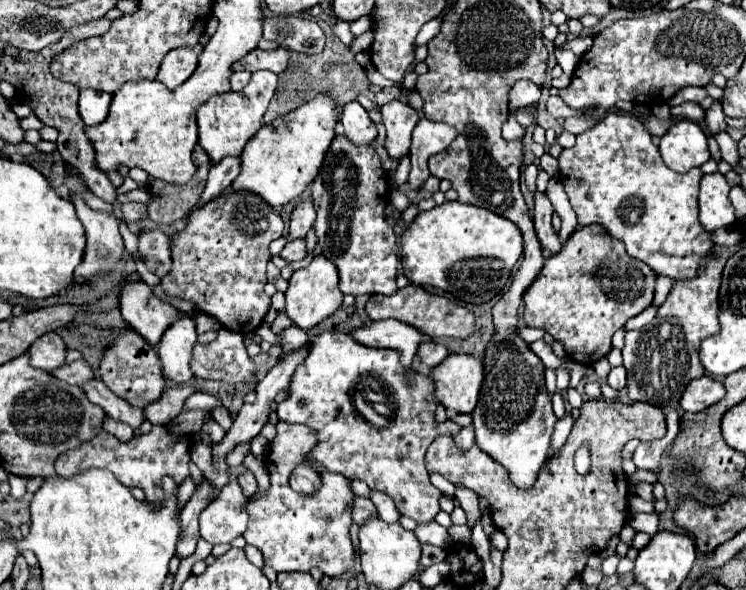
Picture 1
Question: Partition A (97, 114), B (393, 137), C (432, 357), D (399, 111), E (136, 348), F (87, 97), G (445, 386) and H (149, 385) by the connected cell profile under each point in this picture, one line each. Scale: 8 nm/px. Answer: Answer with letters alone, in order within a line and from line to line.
A F
B D
C
E H
G

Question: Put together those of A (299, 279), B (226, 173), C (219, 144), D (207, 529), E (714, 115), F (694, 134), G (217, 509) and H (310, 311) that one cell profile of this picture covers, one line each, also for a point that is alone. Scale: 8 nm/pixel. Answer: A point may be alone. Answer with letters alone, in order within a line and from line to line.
A H
B
C
D G
E
F

